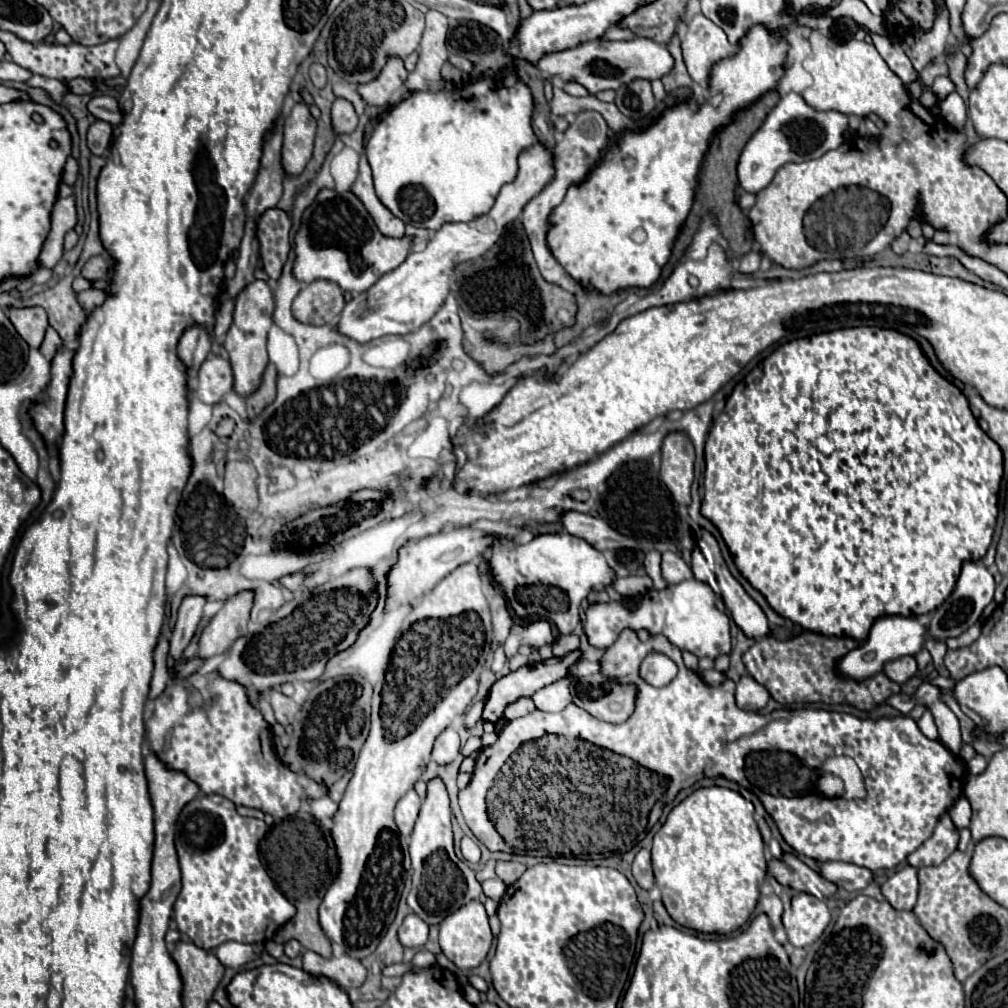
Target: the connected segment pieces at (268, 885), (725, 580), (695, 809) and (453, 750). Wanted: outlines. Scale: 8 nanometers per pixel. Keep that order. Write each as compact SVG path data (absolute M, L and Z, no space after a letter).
M199 794L179 814L175 848L179 856L183 888L175 900L173 912L181 934L189 936L195 946L215 950L215 946L235 940L245 944L259 944L273 938L279 926L293 918L295 906L275 888L267 870L259 860L259 840L267 833L267 824L259 818L241 816L235 804L219 794Z
M700 529L696 532L696 546L692 552L691 569L694 577L712 588L712 590L725 602L727 610L731 612L731 618L733 622L743 630L743 634L747 638L761 638L761 636L769 636L771 630L769 630L769 622L767 622L767 616L763 614L763 610L759 608L759 604L743 590L743 586L731 576L727 564L722 557L721 550L719 548L717 540L706 530Z
M721 786L697 788L669 812L665 824L653 836L651 858L655 884L663 894L663 904L671 918L687 928L707 934L727 934L743 926L757 904L759 882L767 876L765 844L753 818L753 804L739 792Z
M445 728L445 730L437 736L437 740L435 740L431 758L433 758L439 766L445 766L445 764L451 764L451 762L459 756L459 750L461 750L459 734L457 734L453 728Z

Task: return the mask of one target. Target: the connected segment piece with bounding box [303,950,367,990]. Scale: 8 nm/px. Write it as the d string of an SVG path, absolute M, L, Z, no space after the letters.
M311 950L303 952L303 970L309 974L327 976L345 990L361 986L367 978L367 970L359 960L349 958L349 956L323 958Z

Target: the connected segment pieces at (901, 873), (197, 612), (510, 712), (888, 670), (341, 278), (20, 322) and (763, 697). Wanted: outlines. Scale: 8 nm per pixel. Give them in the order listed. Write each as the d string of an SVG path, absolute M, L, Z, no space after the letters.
M905 866L891 874L881 886L881 894L895 910L913 910L917 902L917 868Z
M187 596L181 602L179 618L173 628L173 636L169 640L169 656L179 662L183 656L183 650L189 646L191 638L195 636L195 630L201 620L201 612L205 606L205 598L201 596Z
M519 698L519 700L515 700L515 702L511 702L511 704L505 706L503 716L507 720L515 720L515 718L521 718L521 716L533 712L533 710L535 710L535 706L533 706L531 698Z
M903 656L903 658L897 658L893 662L887 662L883 666L883 672L897 684L903 684L907 682L911 676L915 676L917 672L917 662L913 656Z
M321 190L313 204L303 212L301 228L293 238L293 276L301 284L329 280L345 292L361 294L383 274L395 270L407 258L409 250L411 238L385 238L353 192Z
M41 306L31 308L7 308L7 316L21 334L21 338L31 346L39 348L47 330L47 312Z
M747 674L741 676L741 680L737 682L737 706L743 710L751 710L751 712L759 712L761 708L765 708L765 704L769 702L769 692L759 684L753 682L753 678L749 678Z

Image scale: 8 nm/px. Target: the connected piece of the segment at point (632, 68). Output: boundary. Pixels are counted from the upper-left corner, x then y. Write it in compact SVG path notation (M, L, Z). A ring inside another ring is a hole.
M631 38L631 40L619 40L619 42L605 42L605 40L591 40L583 42L577 48L547 54L537 64L539 70L543 70L549 76L559 76L563 82L575 80L583 84L591 94L599 90L617 90L629 82L635 80L661 80L665 74L669 74L675 66L673 56L669 54L667 46L661 46L649 38Z

